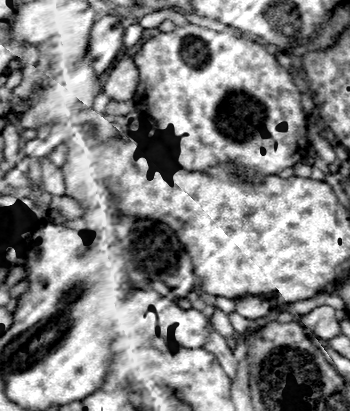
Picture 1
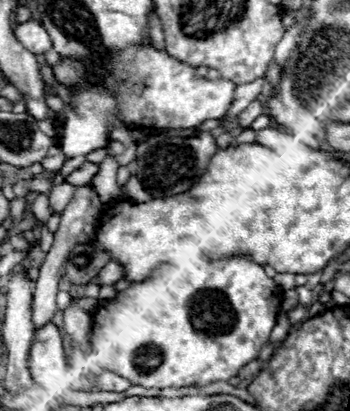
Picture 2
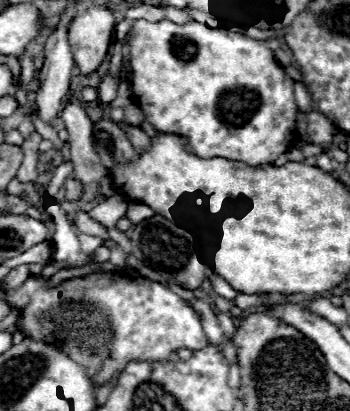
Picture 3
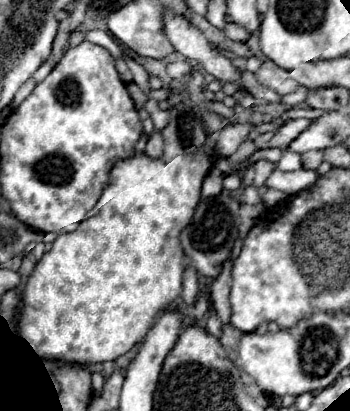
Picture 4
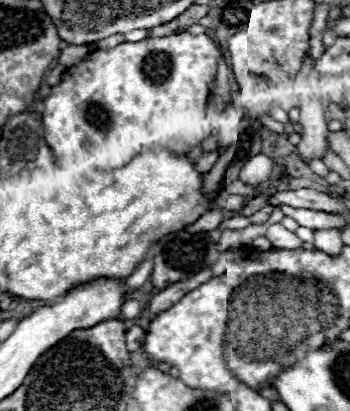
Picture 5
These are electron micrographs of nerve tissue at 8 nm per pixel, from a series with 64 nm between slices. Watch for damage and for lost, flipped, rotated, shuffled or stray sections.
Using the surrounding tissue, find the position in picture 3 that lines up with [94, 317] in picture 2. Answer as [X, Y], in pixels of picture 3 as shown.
[128, 84]

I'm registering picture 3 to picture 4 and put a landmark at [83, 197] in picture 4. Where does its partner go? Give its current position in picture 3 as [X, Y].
[233, 145]

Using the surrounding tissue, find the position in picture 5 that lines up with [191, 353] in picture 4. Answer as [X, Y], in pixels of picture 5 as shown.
[97, 343]

